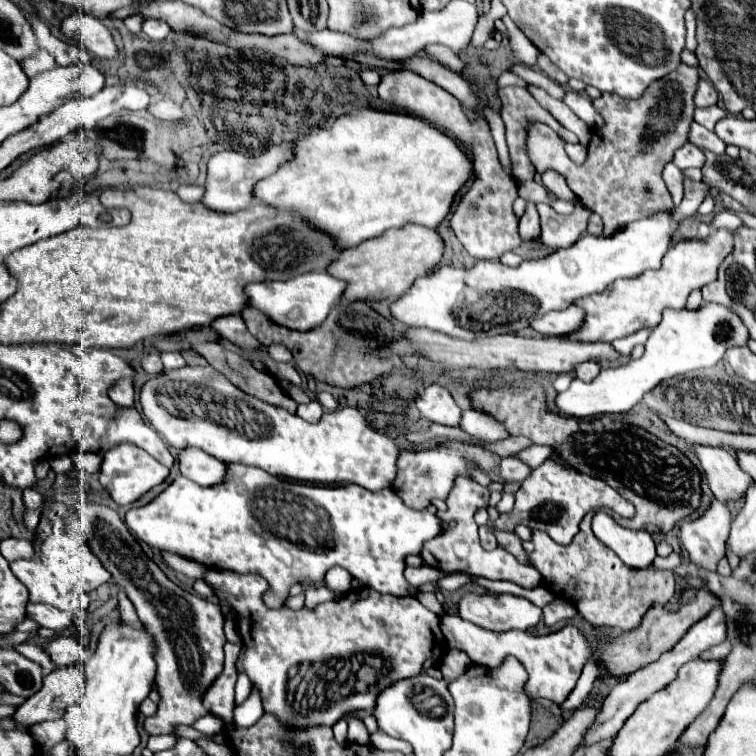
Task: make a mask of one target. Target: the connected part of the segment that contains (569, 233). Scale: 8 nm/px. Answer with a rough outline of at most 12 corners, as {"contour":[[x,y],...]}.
{"contour":[[538,204],[542,242],[568,248],[586,230],[590,212],[578,204],[562,216]]}

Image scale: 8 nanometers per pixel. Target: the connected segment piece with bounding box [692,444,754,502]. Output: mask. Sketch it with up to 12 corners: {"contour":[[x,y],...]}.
{"contour":[[692,448],[716,498],[734,502],[754,482],[726,448]]}

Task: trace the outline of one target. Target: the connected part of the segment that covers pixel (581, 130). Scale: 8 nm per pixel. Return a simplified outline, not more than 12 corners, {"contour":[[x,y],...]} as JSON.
{"contour":[[540,92],[538,102],[588,146],[592,132],[564,102]]}

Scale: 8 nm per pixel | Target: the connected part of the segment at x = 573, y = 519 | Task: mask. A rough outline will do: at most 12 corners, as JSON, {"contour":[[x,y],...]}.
{"contour":[[546,460],[496,520],[578,526],[588,510],[634,506],[606,482]]}

